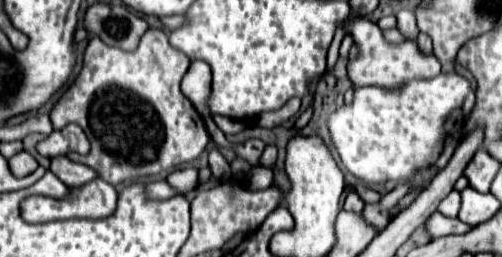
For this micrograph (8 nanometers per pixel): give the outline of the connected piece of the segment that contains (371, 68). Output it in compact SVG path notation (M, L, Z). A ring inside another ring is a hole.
M346 17L342 21L342 27L358 47L358 55L354 59L348 59L348 79L352 81L354 87L400 89L412 79L432 79L440 73L440 63L434 55L424 57L418 51L414 41L402 41L402 43L390 45L390 41L384 39L382 29L368 17Z

